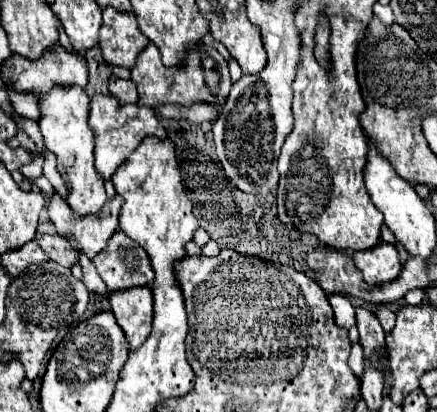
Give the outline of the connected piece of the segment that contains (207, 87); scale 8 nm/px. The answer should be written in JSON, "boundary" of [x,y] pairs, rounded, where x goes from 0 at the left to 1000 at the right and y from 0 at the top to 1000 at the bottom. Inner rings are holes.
{"boundary":[[[339,107],[339,117],[330,117],[311,146],[311,160],[302,165],[302,199],[316,209],[316,252],[320,257],[343,257],[343,262],[362,262],[375,252],[412,252],[412,257],[444,257],[449,248],[471,248],[499,262],[499,272],[508,267],[508,257],[517,252],[517,238],[526,228],[531,199],[526,199],[526,180],[522,180],[522,155],[517,146],[508,146],[508,136],[467,107],[444,107],[435,117],[435,136],[426,146],[430,155],[421,155],[421,165],[375,165],[371,146],[366,146],[366,126],[352,107]],[[467,141],[485,141],[494,175],[499,175],[499,194],[481,199],[467,180],[467,160],[462,146]]]}

